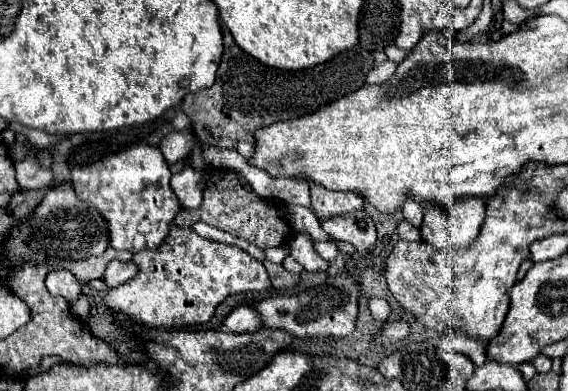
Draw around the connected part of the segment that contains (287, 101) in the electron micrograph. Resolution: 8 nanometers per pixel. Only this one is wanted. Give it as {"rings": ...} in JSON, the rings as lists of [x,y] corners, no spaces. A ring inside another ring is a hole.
{"rings":[[[222,27],[222,33],[224,55],[216,73],[216,83],[210,89],[186,95],[182,101],[182,109],[192,119],[198,141],[202,145],[214,145],[218,149],[236,149],[236,141],[254,143],[254,129],[260,129],[262,125],[270,125],[274,121],[310,113],[324,103],[360,89],[374,65],[372,53],[366,51],[364,45],[358,45],[358,51],[344,51],[324,65],[306,71],[282,71],[272,67],[268,71],[266,65],[260,65],[258,61],[254,61],[254,57],[250,59],[250,55],[234,43],[226,27]]]}

